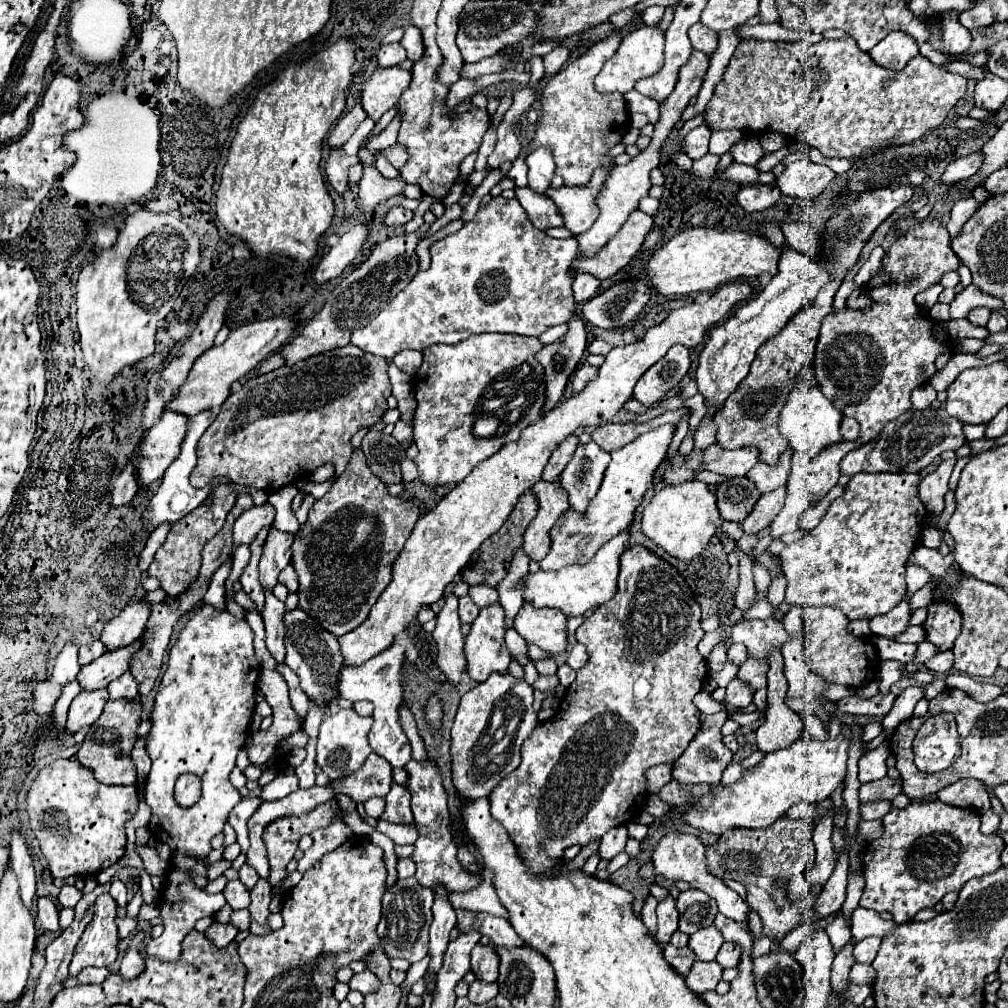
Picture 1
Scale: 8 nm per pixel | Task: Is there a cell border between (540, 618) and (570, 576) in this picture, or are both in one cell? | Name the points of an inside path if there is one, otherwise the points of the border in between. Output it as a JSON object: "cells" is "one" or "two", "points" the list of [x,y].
{"cells":"two","points":[[524,600],[529,600],[536,608],[550,607],[561,610],[568,618]]}

